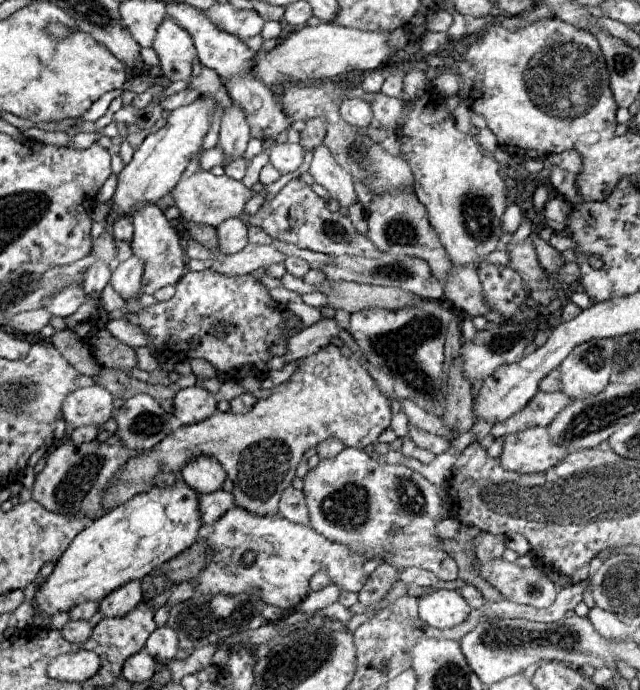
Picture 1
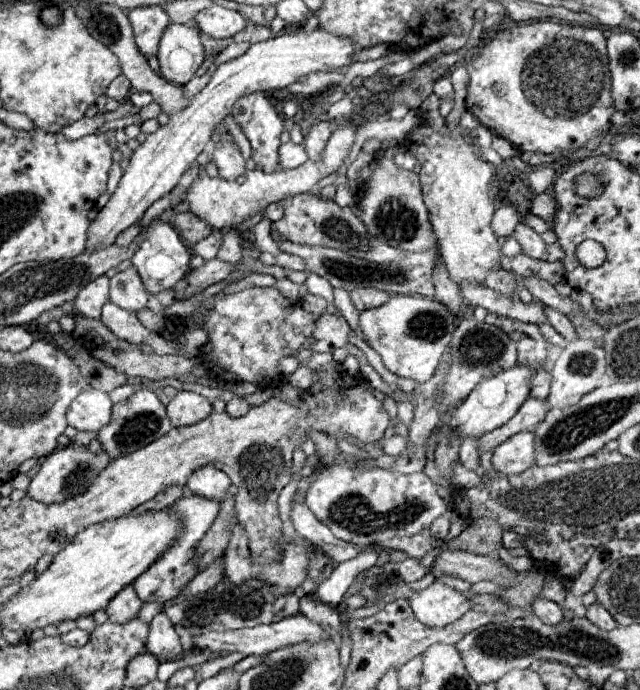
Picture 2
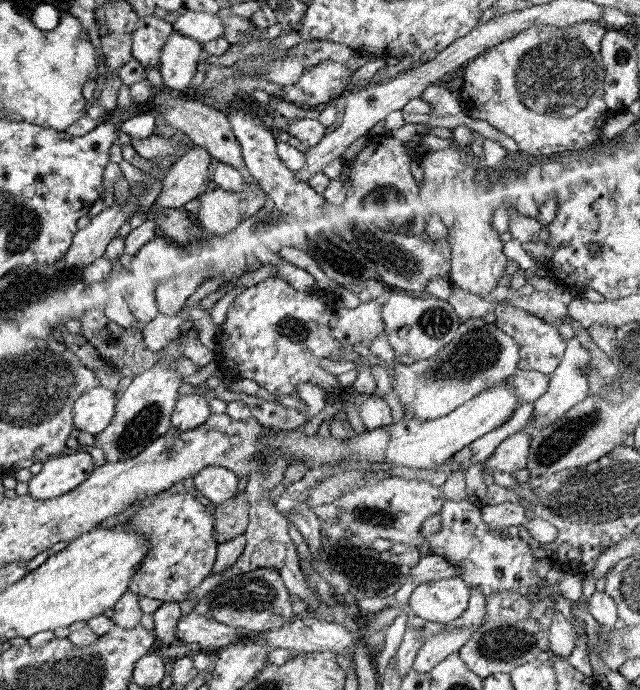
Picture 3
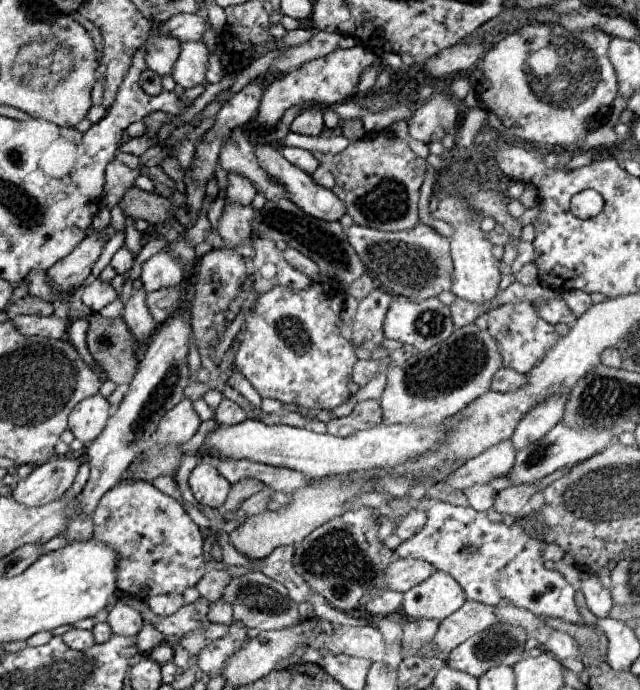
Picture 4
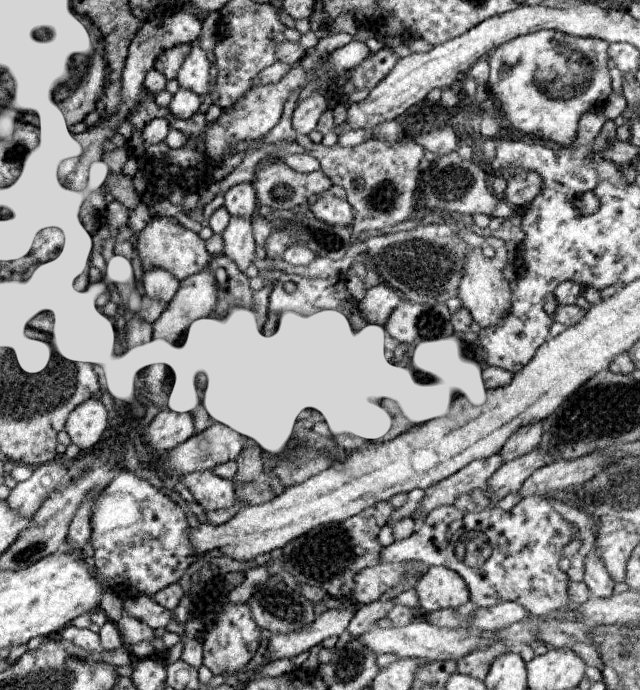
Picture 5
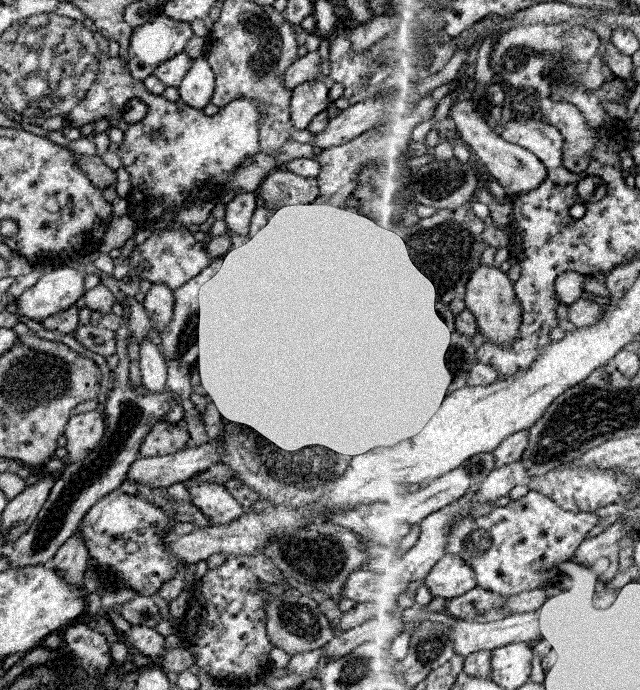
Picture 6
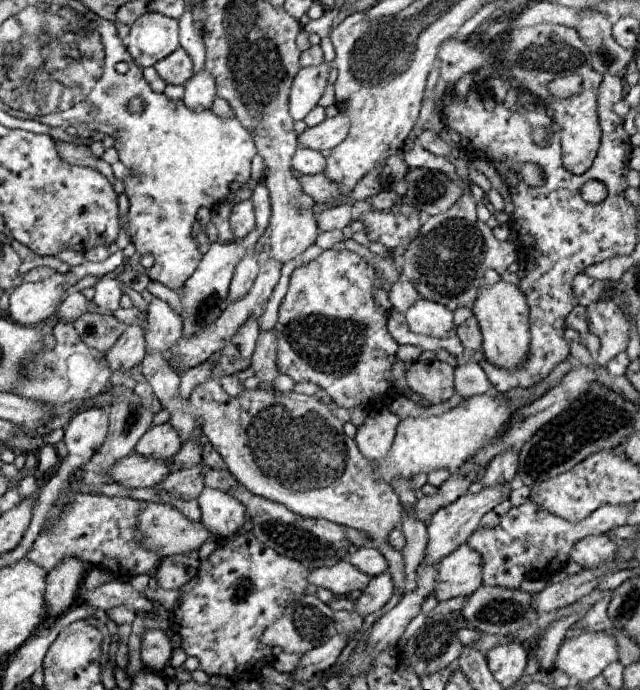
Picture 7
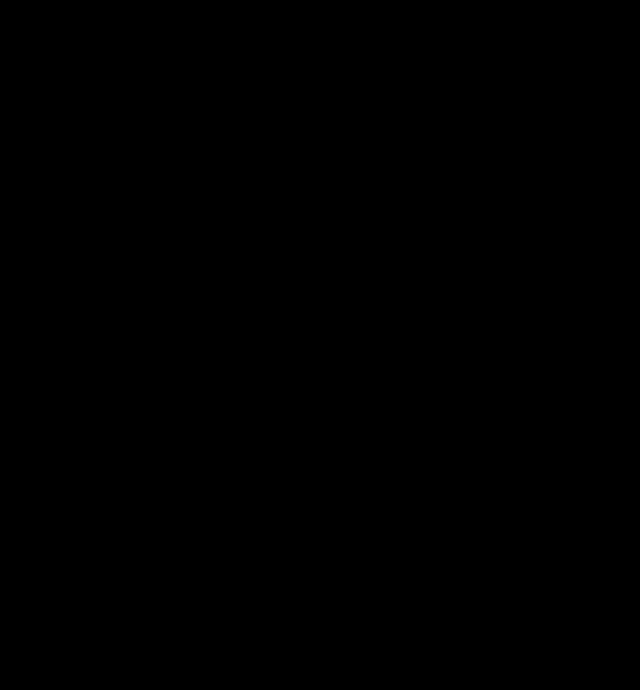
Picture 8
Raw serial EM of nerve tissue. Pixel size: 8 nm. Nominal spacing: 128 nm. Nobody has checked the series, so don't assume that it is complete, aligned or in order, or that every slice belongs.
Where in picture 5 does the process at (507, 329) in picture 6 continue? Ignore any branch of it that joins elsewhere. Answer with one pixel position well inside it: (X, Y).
(485, 292)

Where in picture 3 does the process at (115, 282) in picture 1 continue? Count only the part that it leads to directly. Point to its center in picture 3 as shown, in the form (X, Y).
(140, 293)

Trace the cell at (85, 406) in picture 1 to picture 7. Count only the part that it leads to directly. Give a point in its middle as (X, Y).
(87, 431)

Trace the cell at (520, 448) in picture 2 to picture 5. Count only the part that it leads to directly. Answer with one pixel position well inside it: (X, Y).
(476, 476)

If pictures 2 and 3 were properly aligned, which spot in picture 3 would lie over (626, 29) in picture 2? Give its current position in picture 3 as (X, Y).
(620, 31)

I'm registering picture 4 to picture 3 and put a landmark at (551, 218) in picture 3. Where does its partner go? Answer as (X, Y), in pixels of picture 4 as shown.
(545, 220)

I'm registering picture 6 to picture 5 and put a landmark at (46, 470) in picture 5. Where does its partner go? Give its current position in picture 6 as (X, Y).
(45, 475)

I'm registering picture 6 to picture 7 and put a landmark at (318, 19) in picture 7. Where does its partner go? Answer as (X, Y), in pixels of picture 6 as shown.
(317, 24)

